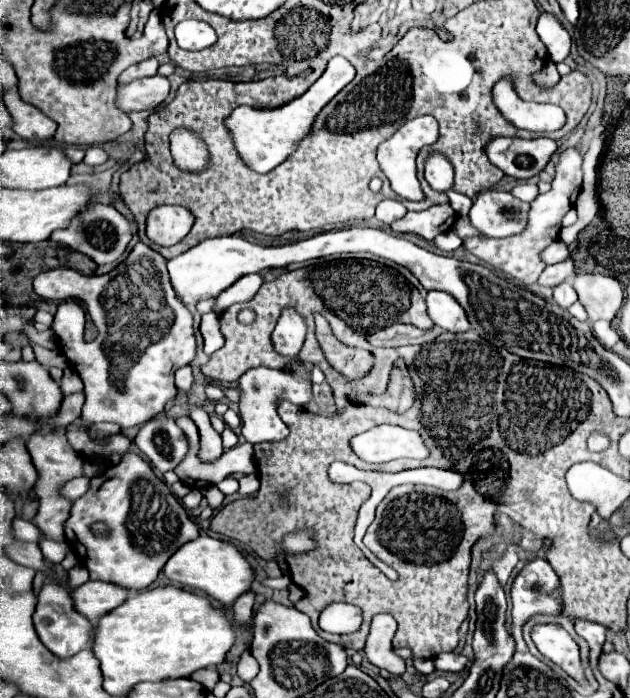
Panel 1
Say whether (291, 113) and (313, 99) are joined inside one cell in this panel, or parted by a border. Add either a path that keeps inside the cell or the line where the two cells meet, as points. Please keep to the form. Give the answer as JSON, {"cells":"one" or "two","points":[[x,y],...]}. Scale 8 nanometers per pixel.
{"cells":"one","points":[[302,105]]}

